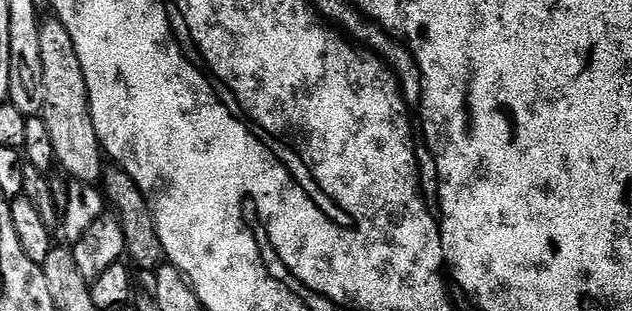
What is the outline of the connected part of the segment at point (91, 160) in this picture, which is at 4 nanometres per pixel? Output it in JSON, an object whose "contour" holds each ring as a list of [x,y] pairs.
{"contour":[[[58,18],[44,19],[39,26],[41,40],[41,82],[45,86],[45,102],[42,117],[53,142],[55,163],[64,168],[72,181],[98,185],[103,179],[105,153],[99,147],[97,130],[93,126],[89,90],[85,86],[85,70],[81,70],[81,58],[69,38],[69,30]]]}

